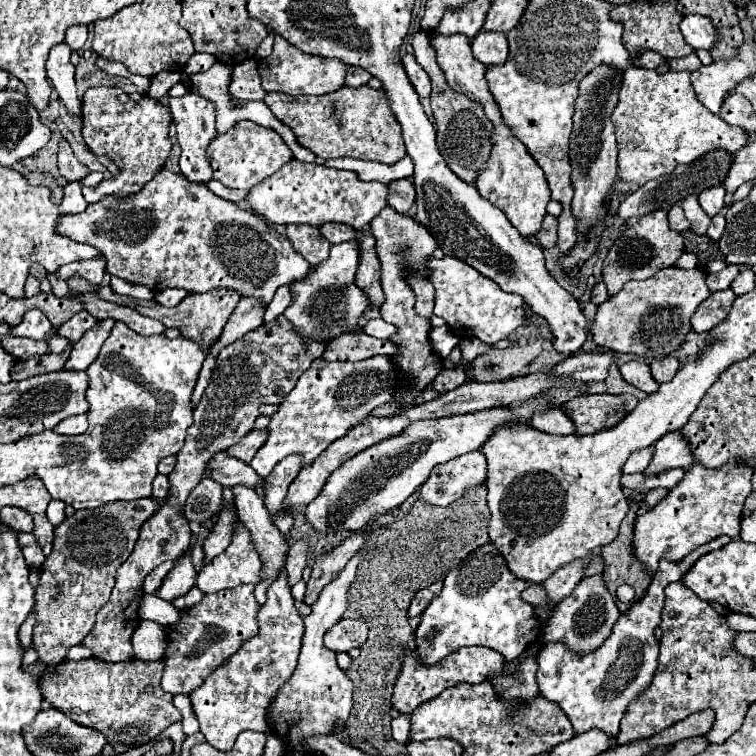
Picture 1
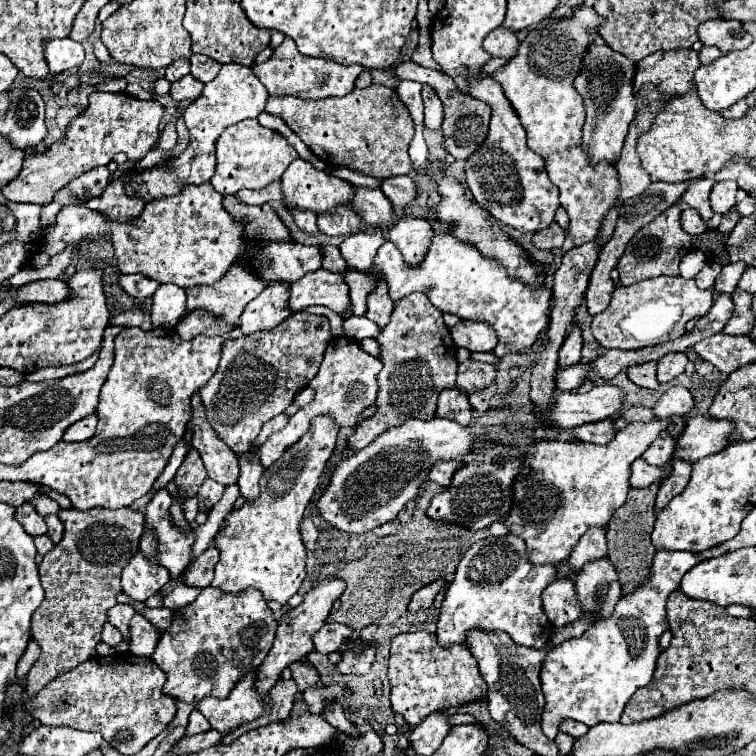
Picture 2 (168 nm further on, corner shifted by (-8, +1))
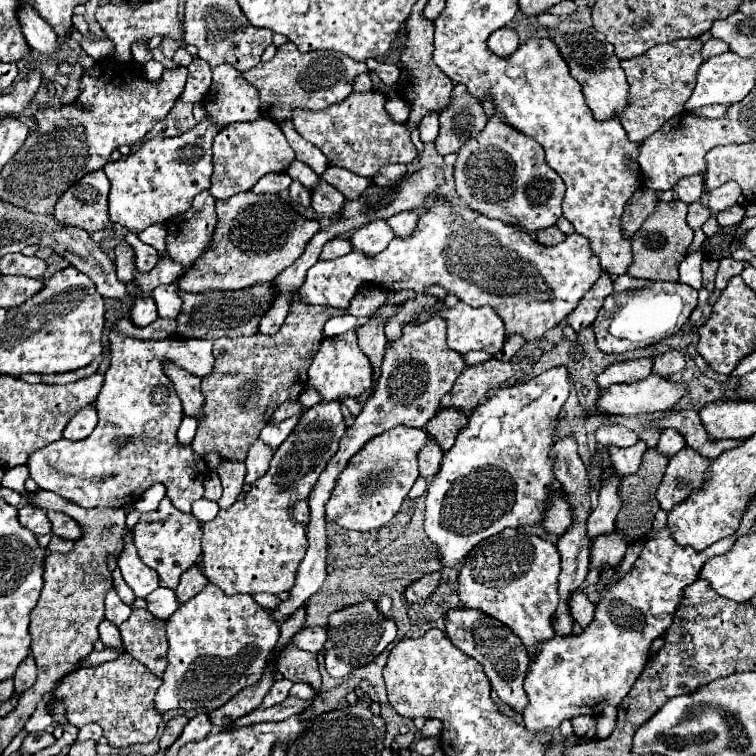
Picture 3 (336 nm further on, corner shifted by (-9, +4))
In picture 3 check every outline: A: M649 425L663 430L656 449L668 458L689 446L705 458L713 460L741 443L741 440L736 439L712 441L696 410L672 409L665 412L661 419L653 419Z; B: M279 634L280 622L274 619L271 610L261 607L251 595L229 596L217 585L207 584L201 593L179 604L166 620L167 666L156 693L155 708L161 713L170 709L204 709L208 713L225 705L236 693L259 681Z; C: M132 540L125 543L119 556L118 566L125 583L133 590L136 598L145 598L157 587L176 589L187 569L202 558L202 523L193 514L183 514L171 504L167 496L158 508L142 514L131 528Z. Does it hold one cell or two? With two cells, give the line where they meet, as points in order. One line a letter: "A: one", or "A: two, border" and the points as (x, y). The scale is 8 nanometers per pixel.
A: two, border (663, 430), (668, 427), (674, 428), (686, 445)
B: one
C: two, border (132, 539), (138, 557), (158, 575), (158, 583), (160, 585)

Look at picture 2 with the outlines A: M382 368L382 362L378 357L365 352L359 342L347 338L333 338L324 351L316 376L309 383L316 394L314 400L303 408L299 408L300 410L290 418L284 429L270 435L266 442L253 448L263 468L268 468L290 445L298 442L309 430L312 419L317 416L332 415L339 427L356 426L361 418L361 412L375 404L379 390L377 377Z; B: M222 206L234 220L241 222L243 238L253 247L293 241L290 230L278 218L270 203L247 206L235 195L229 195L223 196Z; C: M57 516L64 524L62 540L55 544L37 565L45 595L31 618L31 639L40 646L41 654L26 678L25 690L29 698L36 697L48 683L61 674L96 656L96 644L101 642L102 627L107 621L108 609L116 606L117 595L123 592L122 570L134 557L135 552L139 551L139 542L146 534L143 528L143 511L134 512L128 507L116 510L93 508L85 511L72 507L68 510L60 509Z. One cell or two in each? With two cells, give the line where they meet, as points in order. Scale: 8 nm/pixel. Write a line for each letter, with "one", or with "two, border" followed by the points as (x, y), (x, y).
A: one
B: one
C: one

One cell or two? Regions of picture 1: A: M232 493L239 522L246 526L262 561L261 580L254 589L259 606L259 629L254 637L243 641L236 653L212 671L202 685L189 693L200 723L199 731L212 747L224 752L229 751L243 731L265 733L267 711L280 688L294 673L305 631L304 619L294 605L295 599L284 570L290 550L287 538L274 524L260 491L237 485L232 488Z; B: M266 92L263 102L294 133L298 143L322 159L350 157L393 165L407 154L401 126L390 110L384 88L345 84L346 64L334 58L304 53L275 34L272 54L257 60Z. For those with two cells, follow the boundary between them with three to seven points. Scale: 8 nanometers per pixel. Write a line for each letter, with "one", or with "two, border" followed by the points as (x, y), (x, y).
A: two, border (283, 569), (267, 587), (266, 599), (259, 606)
B: two, border (345, 84), (329, 93), (319, 95), (292, 95), (280, 90), (267, 92)

